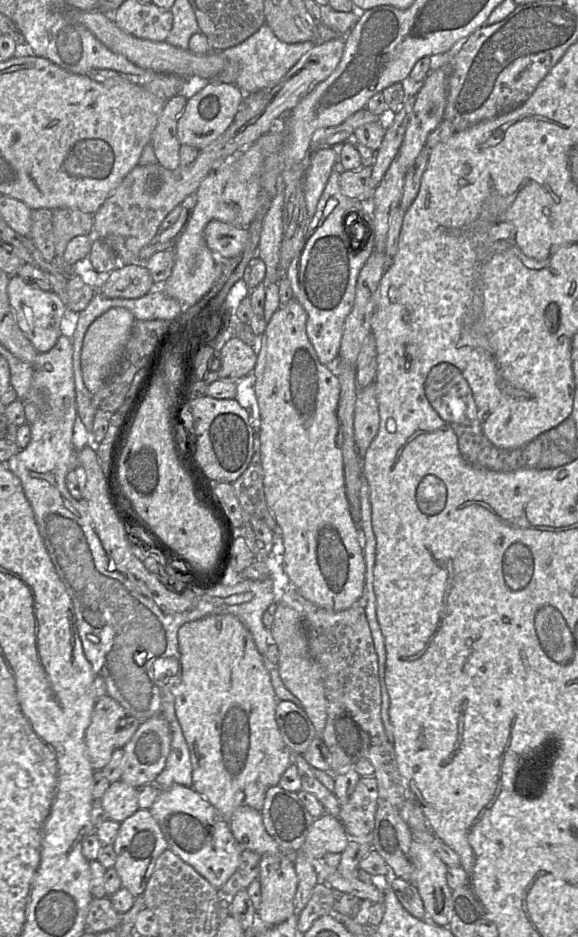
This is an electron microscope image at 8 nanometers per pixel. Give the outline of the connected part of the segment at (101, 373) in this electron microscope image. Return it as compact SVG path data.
M113 307L96 318L88 327L81 348L81 371L85 387L97 393L106 379L113 372L127 344L135 321L130 311L123 307Z

